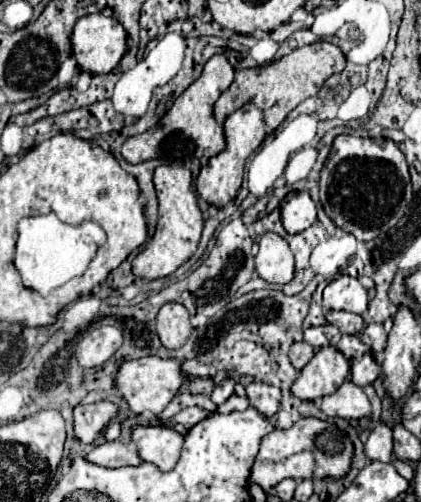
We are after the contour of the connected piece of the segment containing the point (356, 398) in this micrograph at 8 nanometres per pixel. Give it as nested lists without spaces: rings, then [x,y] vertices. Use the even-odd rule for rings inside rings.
[[[345,381],[333,395],[321,399],[321,411],[327,417],[361,419],[371,415],[371,403],[359,385]]]

